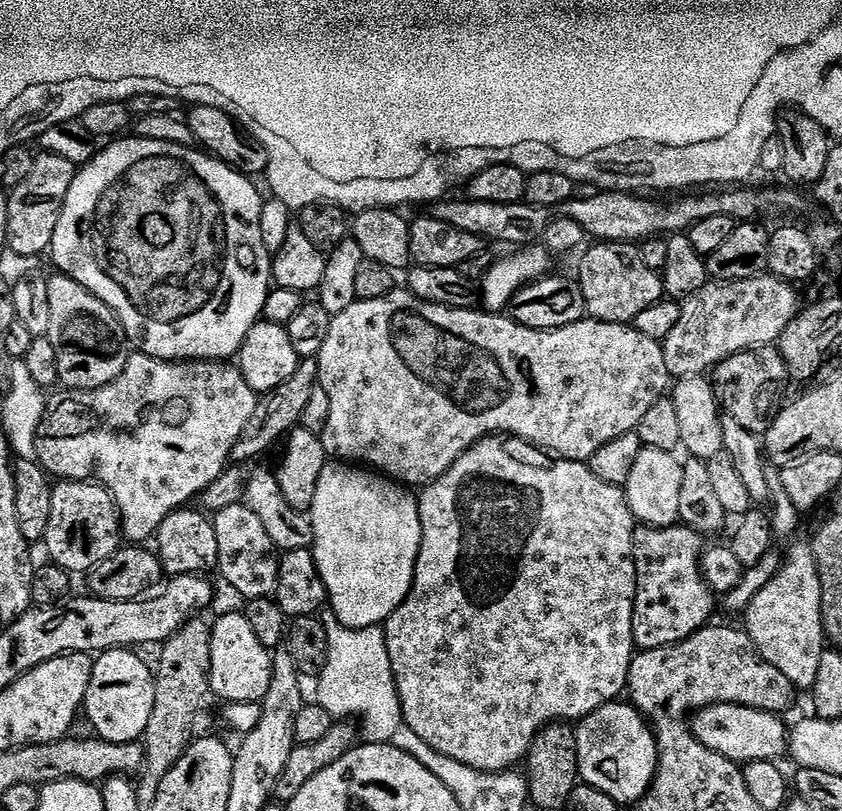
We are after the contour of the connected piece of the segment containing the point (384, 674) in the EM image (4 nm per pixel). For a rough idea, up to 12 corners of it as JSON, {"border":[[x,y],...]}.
{"border":[[323,617],[315,699],[367,743],[405,725],[383,627]]}

